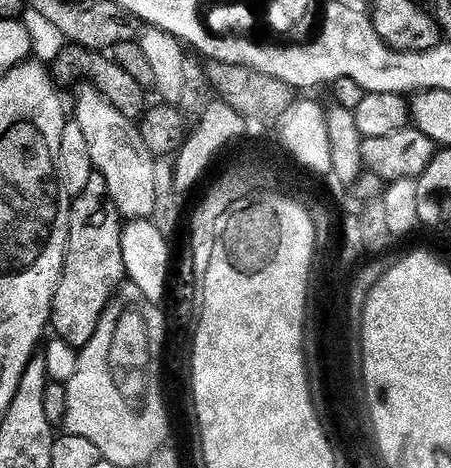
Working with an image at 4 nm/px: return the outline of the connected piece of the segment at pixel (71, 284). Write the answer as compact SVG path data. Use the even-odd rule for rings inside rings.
M94 171L91 178L87 178L87 186L83 186L80 194L72 197L70 204L73 205L69 208L67 221L69 233L65 261L53 295L51 328L57 331L63 343L70 344L70 349L76 350L85 345L91 334L95 334L95 326L103 310L122 287L126 274L121 245L123 220L109 197L103 175Z

